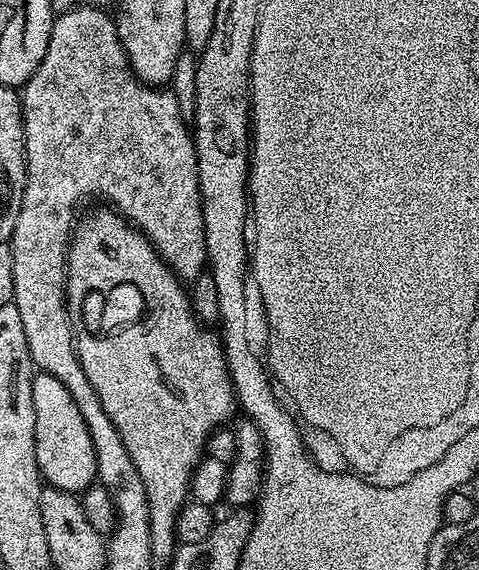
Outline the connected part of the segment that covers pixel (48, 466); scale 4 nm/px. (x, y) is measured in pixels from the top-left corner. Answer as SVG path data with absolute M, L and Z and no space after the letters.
M43 372L33 373L32 400L36 464L40 469L40 477L49 486L79 495L98 478L96 453L92 447L90 432L86 428L86 420L82 420L82 412L78 412L74 396L66 392L66 384L62 384L58 376Z

